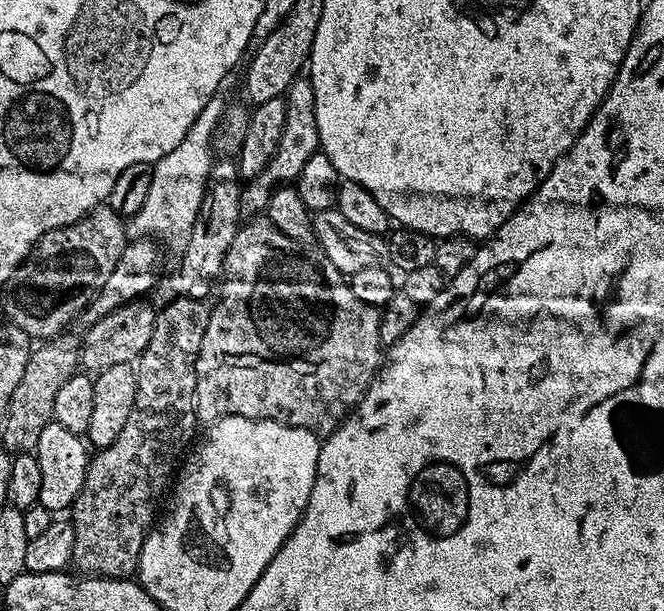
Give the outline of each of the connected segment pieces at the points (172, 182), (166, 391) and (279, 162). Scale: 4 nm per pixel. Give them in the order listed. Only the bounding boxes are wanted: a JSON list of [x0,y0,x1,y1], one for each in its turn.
[[126,94,226,241],[70,295,212,580],[240,74,321,218]]

